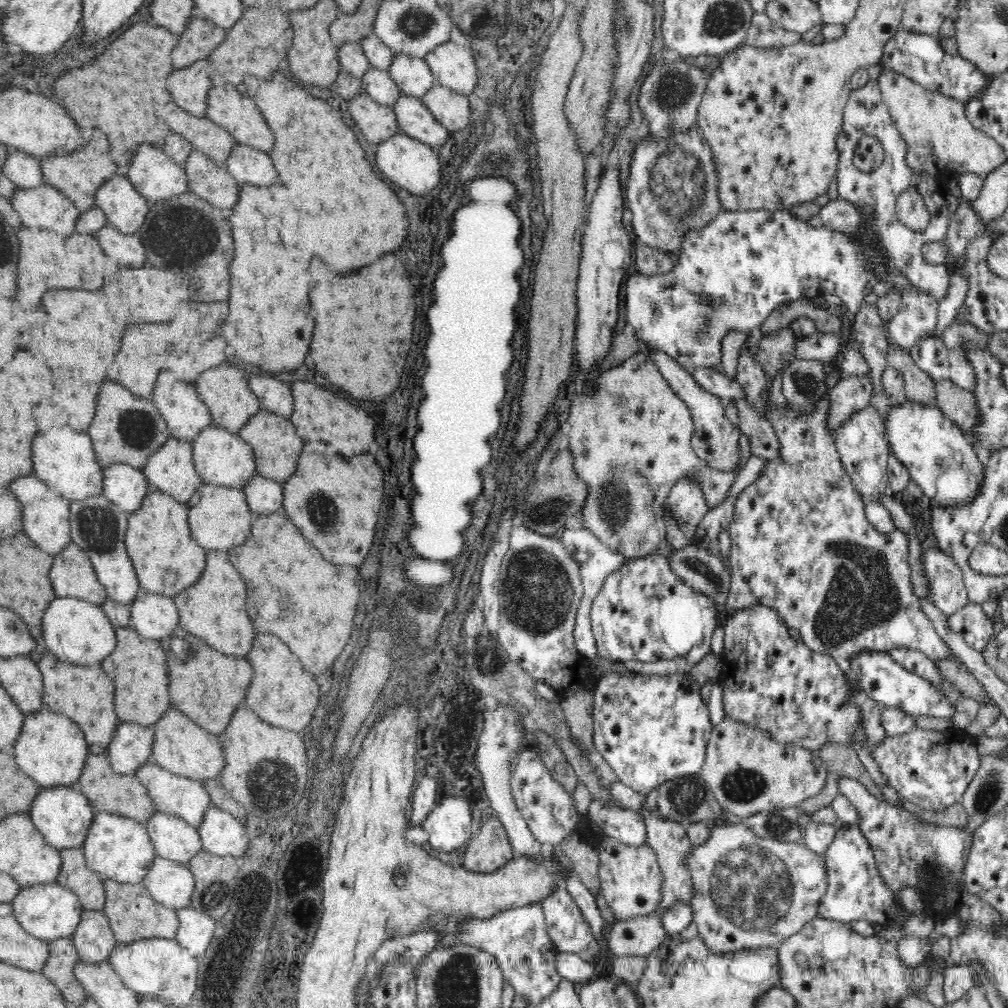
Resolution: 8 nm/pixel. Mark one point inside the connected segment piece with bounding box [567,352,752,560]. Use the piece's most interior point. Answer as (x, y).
(630, 437)

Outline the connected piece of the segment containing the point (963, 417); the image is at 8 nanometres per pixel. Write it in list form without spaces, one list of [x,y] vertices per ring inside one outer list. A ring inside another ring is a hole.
[[[935,382],[935,397],[936,406],[940,411],[954,422],[960,430],[962,430],[968,437],[975,436],[977,427],[983,424],[983,410],[979,408],[978,400],[972,391],[968,391],[962,387],[956,386],[952,382]]]

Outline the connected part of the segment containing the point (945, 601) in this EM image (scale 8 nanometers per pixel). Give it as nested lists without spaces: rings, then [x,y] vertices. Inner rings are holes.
[[[930,548],[920,554],[920,569],[927,584],[925,600],[947,617],[969,603],[963,572],[956,561],[940,548]]]

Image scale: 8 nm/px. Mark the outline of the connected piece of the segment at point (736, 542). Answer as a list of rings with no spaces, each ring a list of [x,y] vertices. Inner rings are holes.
[[[831,367],[826,370],[827,376],[824,378],[825,393],[813,404],[812,412],[807,414],[804,409],[798,409],[794,405],[786,402],[787,409],[780,412],[771,400],[765,405],[766,420],[772,424],[773,431],[776,432],[778,443],[778,458],[765,459],[764,472],[757,482],[750,484],[745,490],[740,492],[740,496],[735,498],[733,503],[733,521],[729,524],[731,538],[730,558],[728,558],[728,569],[731,576],[731,585],[728,592],[727,606],[729,611],[750,610],[756,606],[764,606],[776,610],[777,616],[788,628],[794,628],[800,634],[800,640],[812,651],[821,655],[829,655],[842,665],[848,660],[854,660],[856,656],[864,652],[888,653],[891,650],[902,647],[920,650],[928,658],[941,659],[942,657],[955,656],[952,649],[946,645],[942,637],[935,631],[934,625],[925,612],[920,608],[918,596],[915,595],[914,585],[911,583],[911,554],[910,539],[907,533],[900,528],[894,528],[890,533],[878,532],[865,515],[865,499],[860,497],[856,488],[852,485],[852,480],[848,477],[847,469],[844,468],[839,450],[836,449],[835,438],[829,428],[830,394],[835,388],[835,384],[840,380],[836,370]]]

